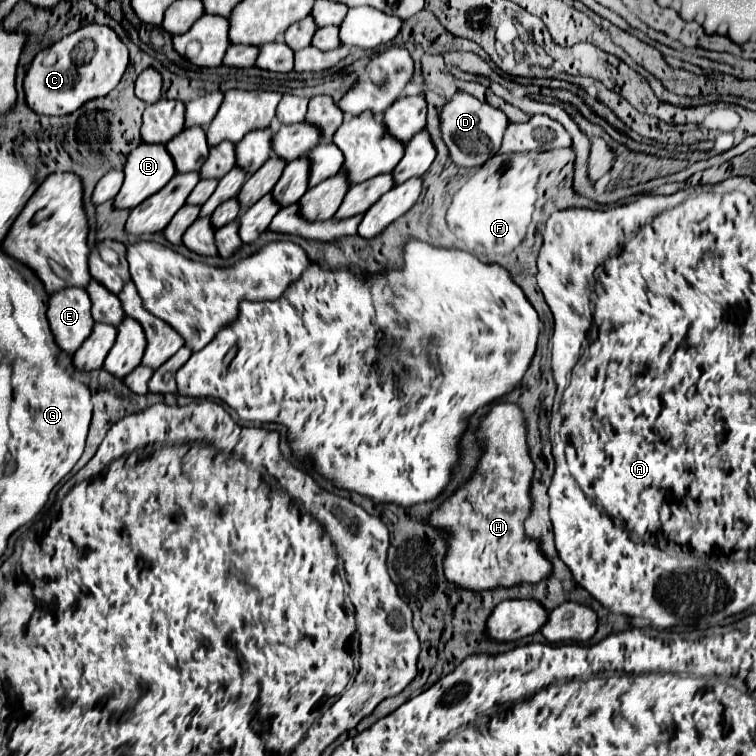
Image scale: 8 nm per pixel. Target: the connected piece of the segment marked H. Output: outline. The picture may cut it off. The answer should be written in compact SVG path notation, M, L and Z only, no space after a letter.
M495 402L475 434L483 446L475 474L427 518L447 532L445 578L475 594L499 586L513 588L523 582L537 584L551 576L553 566L541 552L541 540L525 536L523 530L523 520L531 512L531 474L535 468L527 454L523 414L515 404Z

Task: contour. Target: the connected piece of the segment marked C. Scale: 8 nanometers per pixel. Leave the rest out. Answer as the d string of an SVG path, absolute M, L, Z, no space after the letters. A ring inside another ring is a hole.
M91 24L91 26L79 28L75 34L69 34L67 38L55 42L53 46L49 46L47 50L39 52L33 58L33 62L25 74L25 82L23 82L27 106L39 114L45 114L45 116L71 114L71 112L79 110L85 102L107 96L119 84L127 64L129 64L127 46L119 40L119 36L109 26ZM85 38L93 40L95 54L87 64L75 66L71 62L69 54Z

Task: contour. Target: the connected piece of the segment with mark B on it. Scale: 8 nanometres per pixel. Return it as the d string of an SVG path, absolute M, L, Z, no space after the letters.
M141 144L127 156L123 174L123 186L113 198L115 208L135 208L159 192L177 172L165 146Z

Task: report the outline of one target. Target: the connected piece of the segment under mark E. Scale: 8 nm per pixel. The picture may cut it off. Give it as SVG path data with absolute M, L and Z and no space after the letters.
M63 288L51 294L47 302L47 320L57 346L67 354L75 354L93 330L87 292L83 288Z

